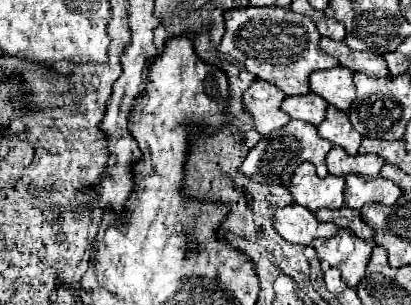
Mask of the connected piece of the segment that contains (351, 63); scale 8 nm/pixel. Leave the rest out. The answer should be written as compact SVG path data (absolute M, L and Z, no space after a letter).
M322 36L320 38L322 52L332 54L338 58L340 65L349 68L352 71L360 71L368 76L386 76L386 62L383 57L373 52L356 52L351 50L345 42L336 42L332 38Z

